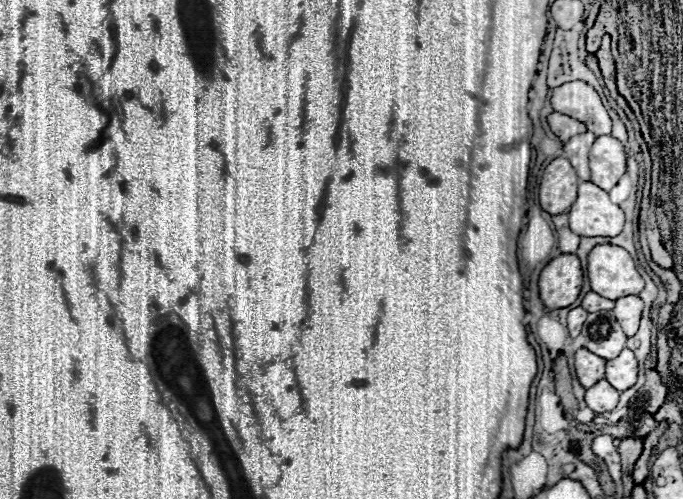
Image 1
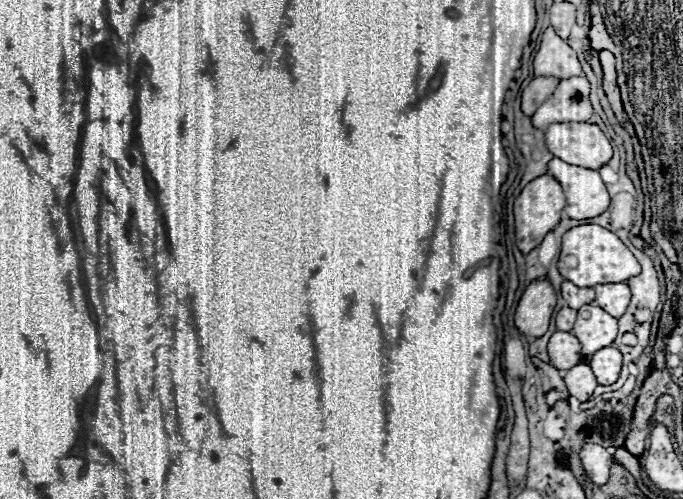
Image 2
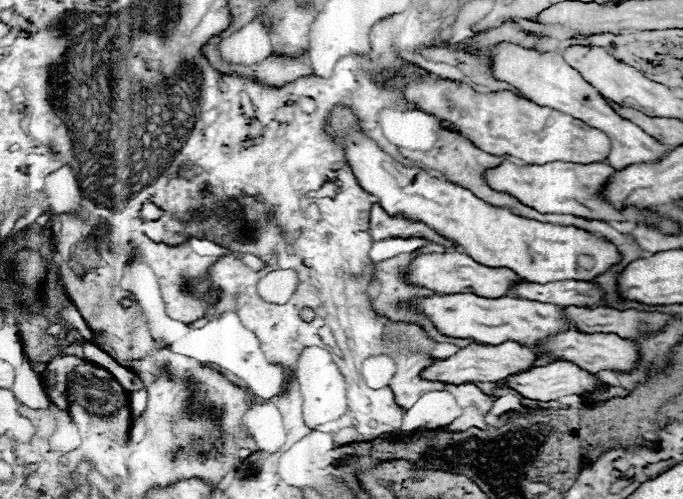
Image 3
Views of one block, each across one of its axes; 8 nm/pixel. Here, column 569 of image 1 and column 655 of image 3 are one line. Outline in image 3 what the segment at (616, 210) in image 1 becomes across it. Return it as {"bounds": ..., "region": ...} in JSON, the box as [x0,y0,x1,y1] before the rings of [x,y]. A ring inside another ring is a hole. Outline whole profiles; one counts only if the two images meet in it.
{"bounds":[484,160,656,222],"region":[[[504,160],[496,168],[490,168],[484,172],[486,184],[496,192],[508,192],[524,206],[536,208],[538,212],[550,212],[550,214],[574,214],[582,218],[594,218],[594,220],[634,220],[644,222],[650,216],[656,216],[656,212],[640,212],[634,208],[628,208],[624,212],[614,210],[606,202],[598,200],[596,194],[604,186],[604,182],[612,176],[614,168],[606,166],[602,162],[590,162],[590,164],[574,164],[574,162],[548,162],[548,164],[528,164],[520,166],[510,160]]]}

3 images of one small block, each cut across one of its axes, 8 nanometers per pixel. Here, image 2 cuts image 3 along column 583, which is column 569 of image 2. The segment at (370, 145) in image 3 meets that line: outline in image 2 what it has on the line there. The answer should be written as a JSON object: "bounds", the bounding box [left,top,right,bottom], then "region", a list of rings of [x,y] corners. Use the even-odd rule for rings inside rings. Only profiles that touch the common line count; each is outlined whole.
{"bounds":[556,224,640,288],"region":[[[582,224],[570,228],[562,236],[562,252],[556,268],[564,280],[570,280],[580,286],[590,286],[590,288],[598,284],[626,282],[628,278],[636,276],[636,272],[640,272],[640,264],[634,258],[634,254],[626,248],[626,244],[616,234],[596,224]]]}

